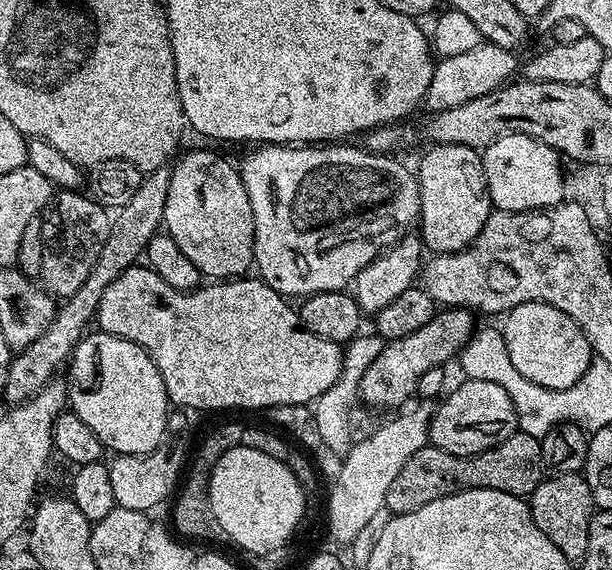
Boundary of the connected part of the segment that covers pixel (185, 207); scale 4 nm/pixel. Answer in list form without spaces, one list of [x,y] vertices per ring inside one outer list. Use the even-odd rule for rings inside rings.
[[[207,149],[185,153],[171,169],[169,199],[165,199],[163,212],[165,232],[186,257],[193,259],[204,278],[242,278],[255,259],[253,207],[249,207],[245,183],[238,168],[230,165],[221,154],[210,153]]]

